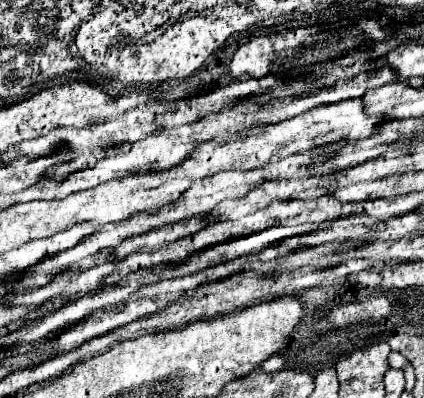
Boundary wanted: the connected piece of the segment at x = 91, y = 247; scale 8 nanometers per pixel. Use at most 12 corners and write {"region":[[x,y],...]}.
{"region":[[259,169],[197,180],[176,203],[109,223],[24,275],[80,262],[180,219],[244,197],[268,177]]}

